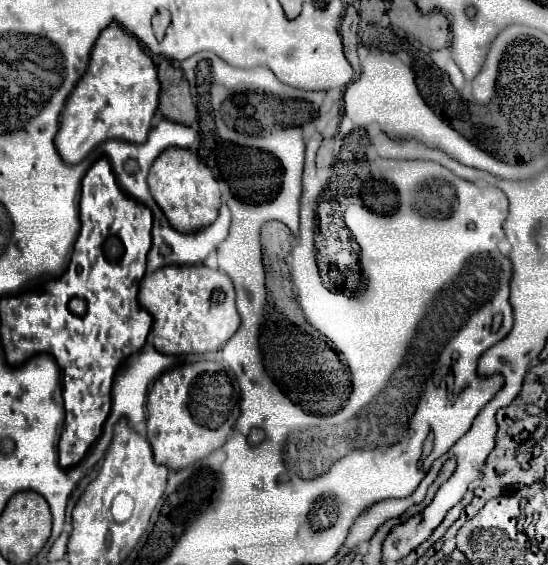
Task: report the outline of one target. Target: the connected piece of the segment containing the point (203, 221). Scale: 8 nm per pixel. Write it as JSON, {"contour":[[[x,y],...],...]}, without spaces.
{"contour":[[[184,148],[164,150],[150,168],[148,188],[152,198],[168,218],[170,226],[182,234],[202,230],[210,226],[218,216],[218,208],[220,208],[218,182],[214,180],[210,168],[190,150]]]}

